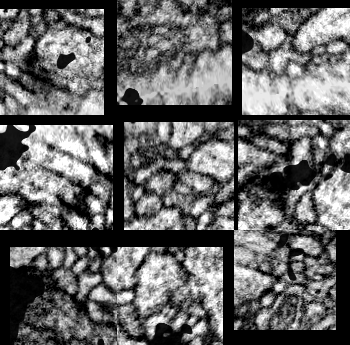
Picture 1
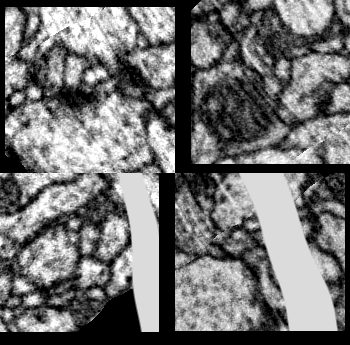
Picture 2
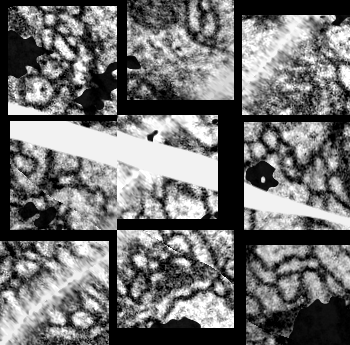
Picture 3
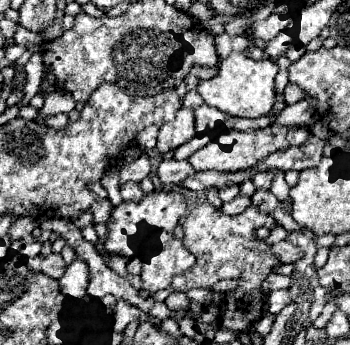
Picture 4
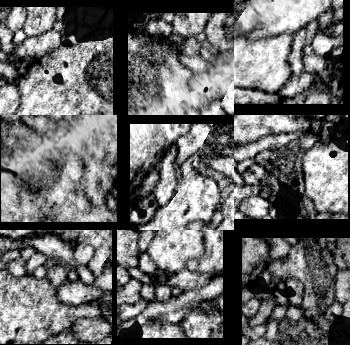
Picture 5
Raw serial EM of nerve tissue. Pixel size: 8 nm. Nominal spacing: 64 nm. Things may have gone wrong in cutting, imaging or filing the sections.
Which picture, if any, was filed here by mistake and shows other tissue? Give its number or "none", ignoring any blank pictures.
2

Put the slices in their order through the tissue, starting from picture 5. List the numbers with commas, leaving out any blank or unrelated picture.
5, 3, 4, 1

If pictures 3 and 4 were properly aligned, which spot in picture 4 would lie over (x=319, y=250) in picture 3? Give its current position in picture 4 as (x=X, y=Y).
(x=276, y=56)

